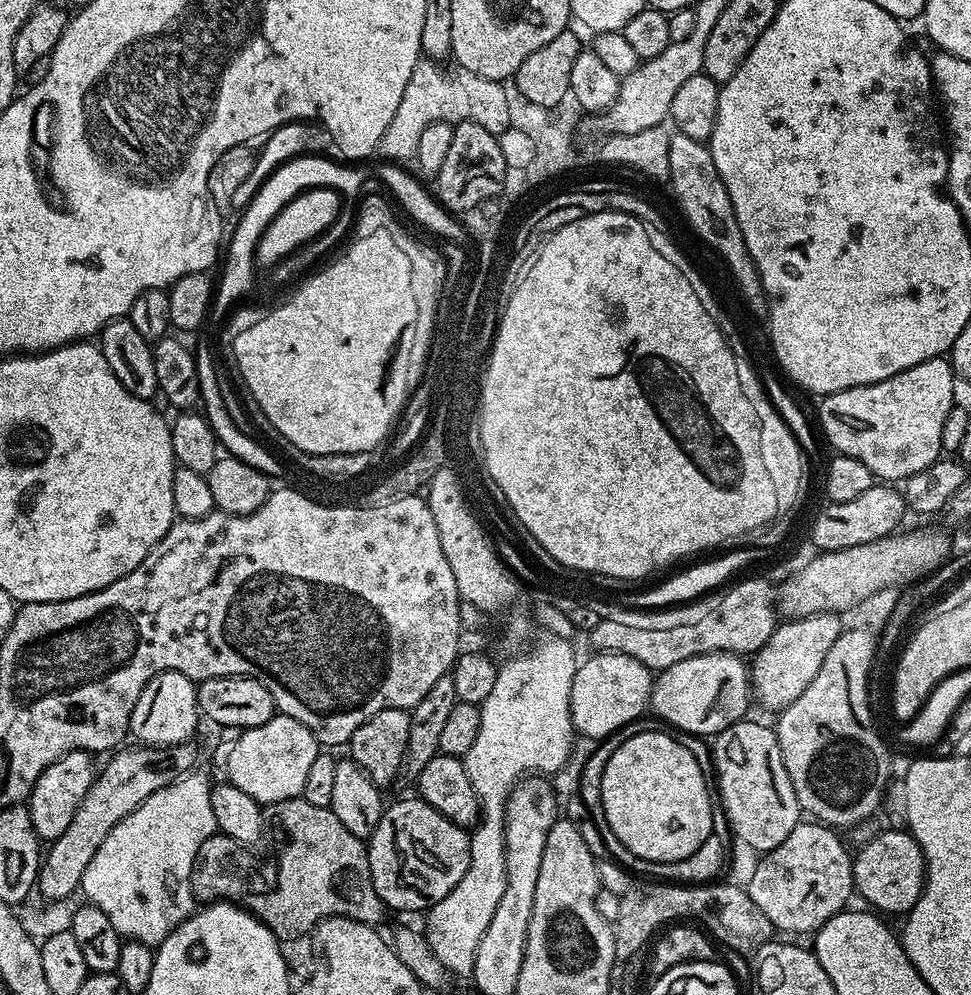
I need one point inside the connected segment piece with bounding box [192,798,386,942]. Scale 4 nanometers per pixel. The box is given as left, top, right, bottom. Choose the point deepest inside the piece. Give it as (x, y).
(322, 870)

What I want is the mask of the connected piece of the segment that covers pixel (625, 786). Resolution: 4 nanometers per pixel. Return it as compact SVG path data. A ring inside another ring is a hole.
M662 730L634 734L632 738L627 738L622 746L618 746L614 750L614 754L610 755L610 760L606 763L605 773L602 774L602 810L606 814L606 822L610 822L610 829L614 830L615 837L618 838L619 842L622 842L623 846L626 846L626 850L630 850L630 854L648 860L652 864L682 862L682 858L690 858L690 854L698 851L714 834L714 828L712 828L712 796L708 793L709 777L702 774L702 766L698 766L698 758L694 758L694 754L690 754L690 750L686 750L686 746L682 746L675 735L672 736L667 736Z

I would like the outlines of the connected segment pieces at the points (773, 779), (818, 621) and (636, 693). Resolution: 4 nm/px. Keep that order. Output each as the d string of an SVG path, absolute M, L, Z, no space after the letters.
M752 718L739 720L730 725L715 737L714 747L710 755L714 761L714 780L720 783L720 796L724 799L724 812L732 823L734 836L750 842L754 850L763 854L774 850L794 830L794 826L801 823L802 809L794 786L790 782L790 774L786 774L786 766L782 762L782 750L776 741L776 733L764 724L755 724Z
M822 612L809 616L798 616L777 623L774 634L751 657L750 679L755 699L761 700L768 708L779 710L790 706L810 682L814 682L814 674L818 674L826 654L830 654L830 646L840 637L841 617L834 612Z
M597 651L592 655L596 656L579 661L574 674L574 686L570 686L570 718L579 735L581 732L593 742L600 742L649 711L654 672L638 662L638 658L626 654Z

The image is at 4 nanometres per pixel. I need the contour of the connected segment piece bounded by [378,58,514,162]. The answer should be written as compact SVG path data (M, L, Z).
M421 58L414 66L414 74L410 74L410 82L406 82L406 90L402 94L402 102L398 102L398 110L394 113L394 119L390 121L390 126L386 126L386 134L382 134L379 155L384 155L383 159L388 162L408 162L413 159L418 150L419 139L422 138L422 130L439 120L449 122L459 122L472 120L480 126L484 126L490 134L497 138L502 133L513 127L512 104L508 101L508 92L504 89L505 85L499 80L482 78L473 72L455 70L451 72L448 68L439 68L437 61L432 58Z

